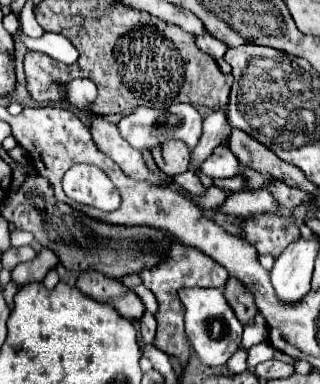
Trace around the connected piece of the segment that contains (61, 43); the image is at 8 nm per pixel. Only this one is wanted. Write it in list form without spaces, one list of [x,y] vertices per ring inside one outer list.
[[[19,29],[16,35],[19,35],[23,43],[27,44],[29,50],[43,52],[64,64],[72,64],[79,57],[71,41],[62,34],[43,34],[41,38],[32,39],[27,38],[27,35]]]

